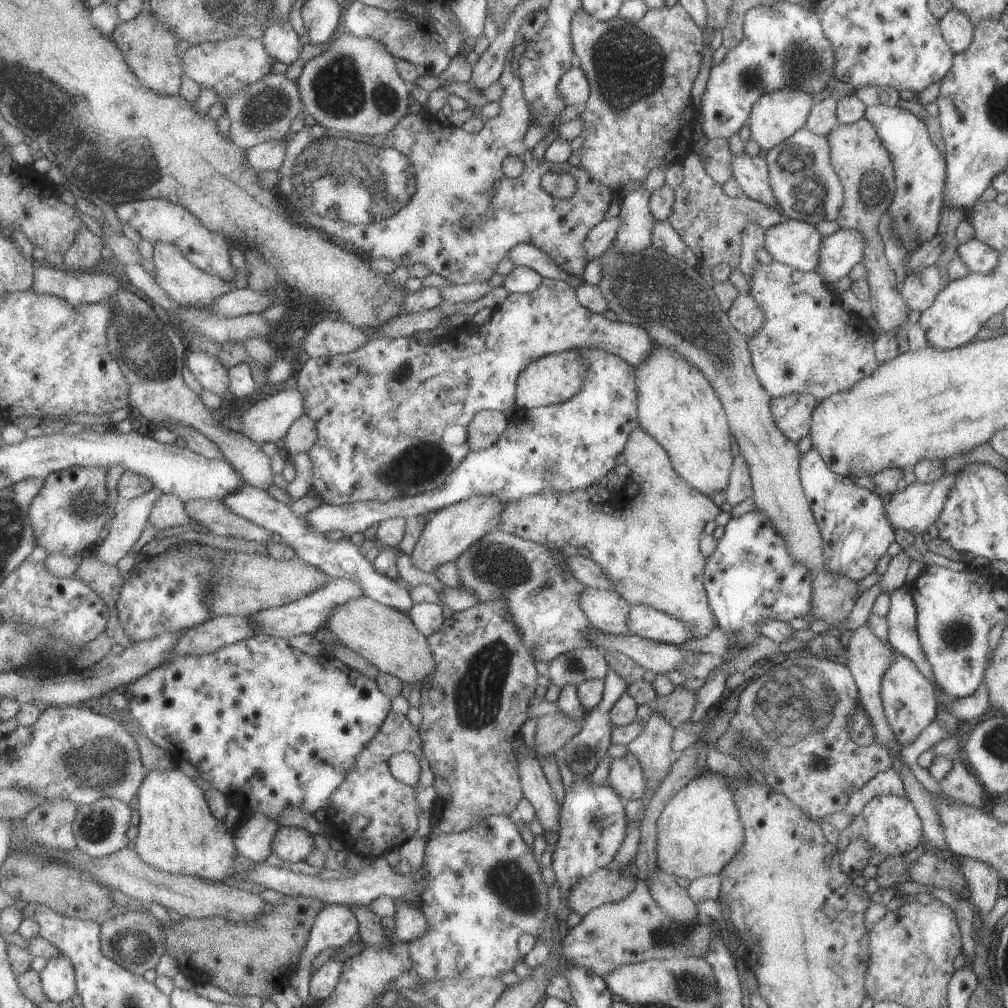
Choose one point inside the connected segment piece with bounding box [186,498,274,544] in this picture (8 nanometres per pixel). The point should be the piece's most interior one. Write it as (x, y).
(215, 514)

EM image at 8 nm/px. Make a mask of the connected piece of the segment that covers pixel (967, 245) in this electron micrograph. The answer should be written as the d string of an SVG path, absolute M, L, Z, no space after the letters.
M974 238L959 244L956 250L957 257L966 264L971 272L990 274L996 268L999 252Z

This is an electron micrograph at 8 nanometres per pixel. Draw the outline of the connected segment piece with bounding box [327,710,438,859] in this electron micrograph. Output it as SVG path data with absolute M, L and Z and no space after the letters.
M393 710L377 738L366 748L366 752L362 752L358 768L354 768L354 772L350 773L346 782L332 796L327 816L330 816L332 824L346 832L342 836L356 854L375 856L376 859L384 857L386 852L398 846L403 847L417 836L422 814L422 806L418 802L418 787L398 780L390 764L390 760L402 752L414 753L420 758L424 772L419 785L434 787L438 776L424 749L421 727L414 726L408 716Z

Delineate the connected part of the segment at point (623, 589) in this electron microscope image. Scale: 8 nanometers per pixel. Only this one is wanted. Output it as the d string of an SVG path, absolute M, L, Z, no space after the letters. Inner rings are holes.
M641 426L629 436L623 453L625 464L630 469L629 483L607 501L592 503L593 491L589 491L589 488L580 488L574 492L550 490L546 494L526 496L525 499L509 504L499 528L559 551L566 550L568 546L586 548L590 558L604 568L614 591L628 600L630 605L646 604L662 610L676 620L690 624L693 638L704 638L717 626L704 588L707 559L702 556L700 540L705 534L705 524L715 520L722 511L709 496L694 490L686 480L678 476L668 452Z

